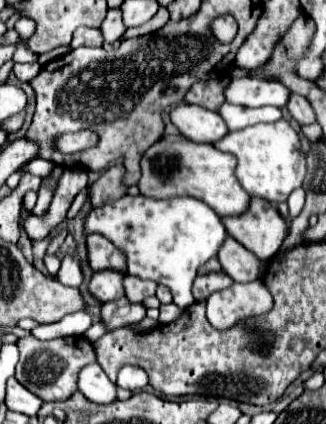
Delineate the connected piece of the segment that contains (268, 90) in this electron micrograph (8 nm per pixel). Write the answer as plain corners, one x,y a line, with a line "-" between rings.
237,78
231,80
227,86
227,102
239,104
247,108
259,108
259,106
277,106
285,108
289,102
291,90
279,82
265,82
259,78

